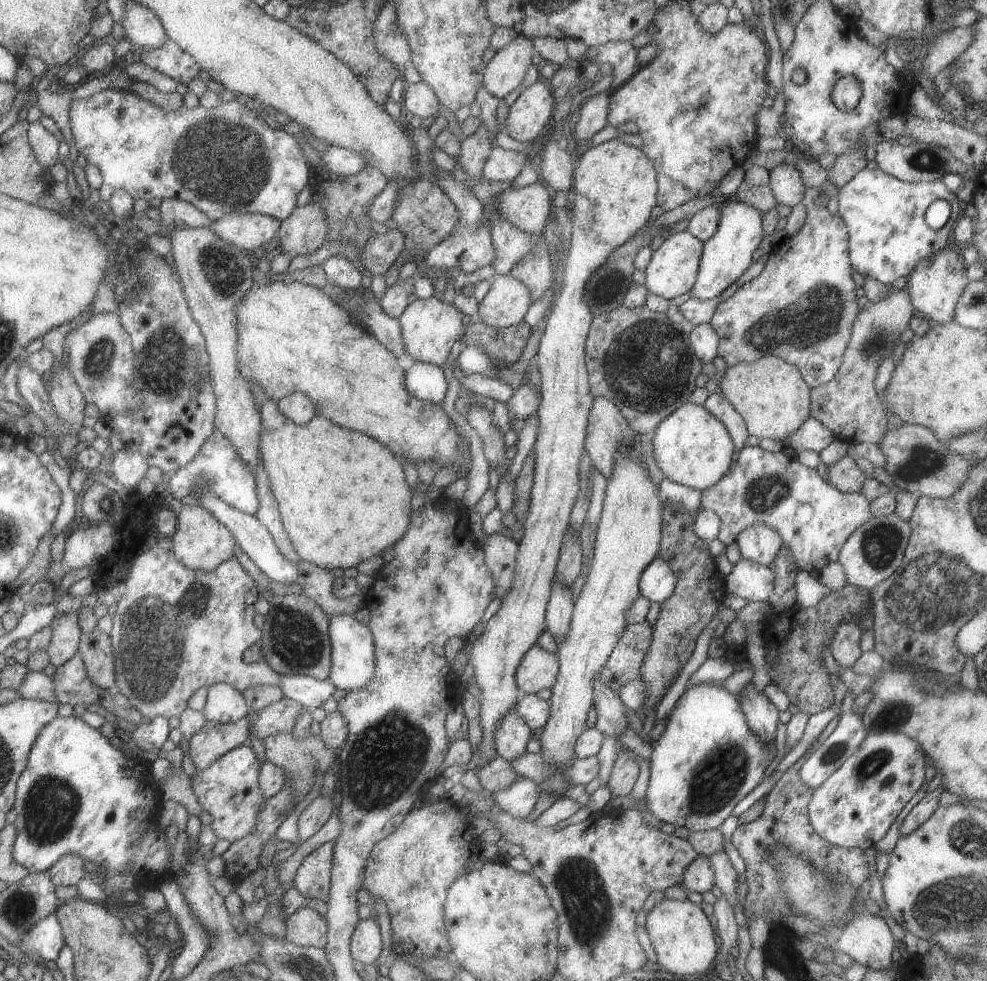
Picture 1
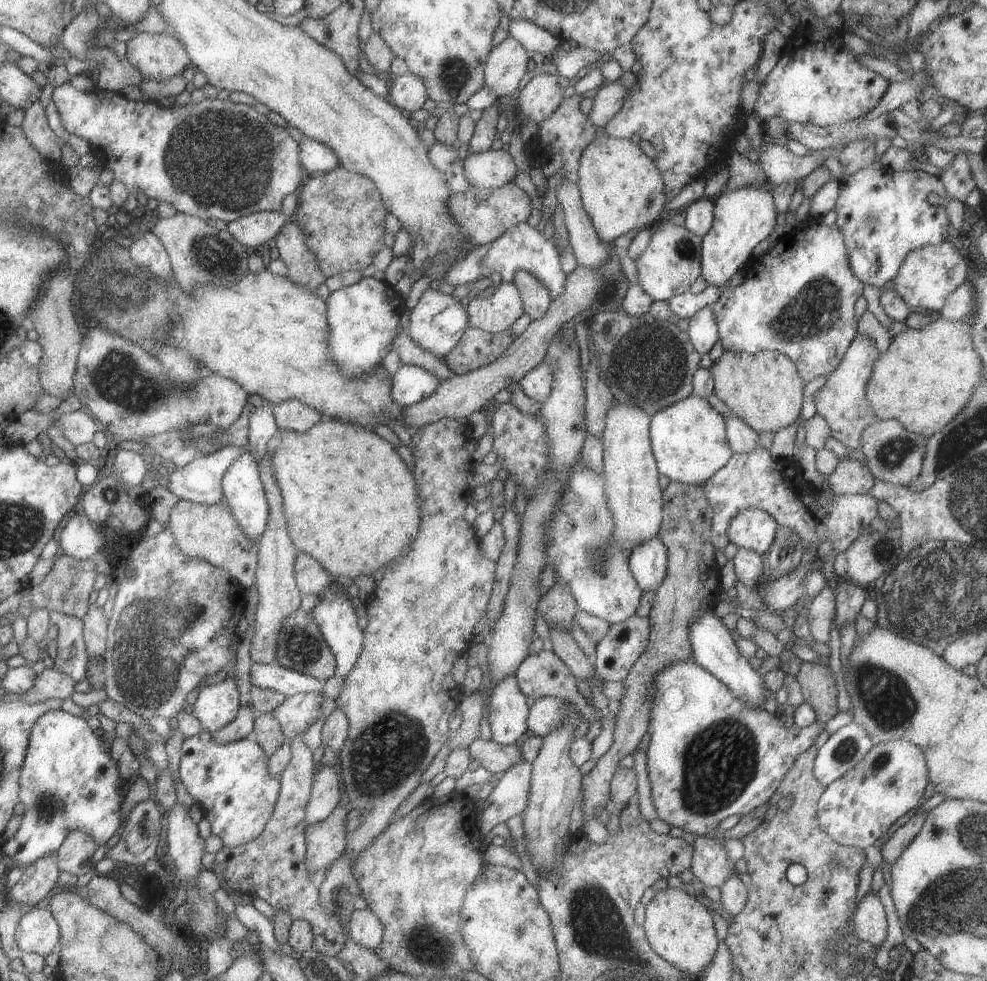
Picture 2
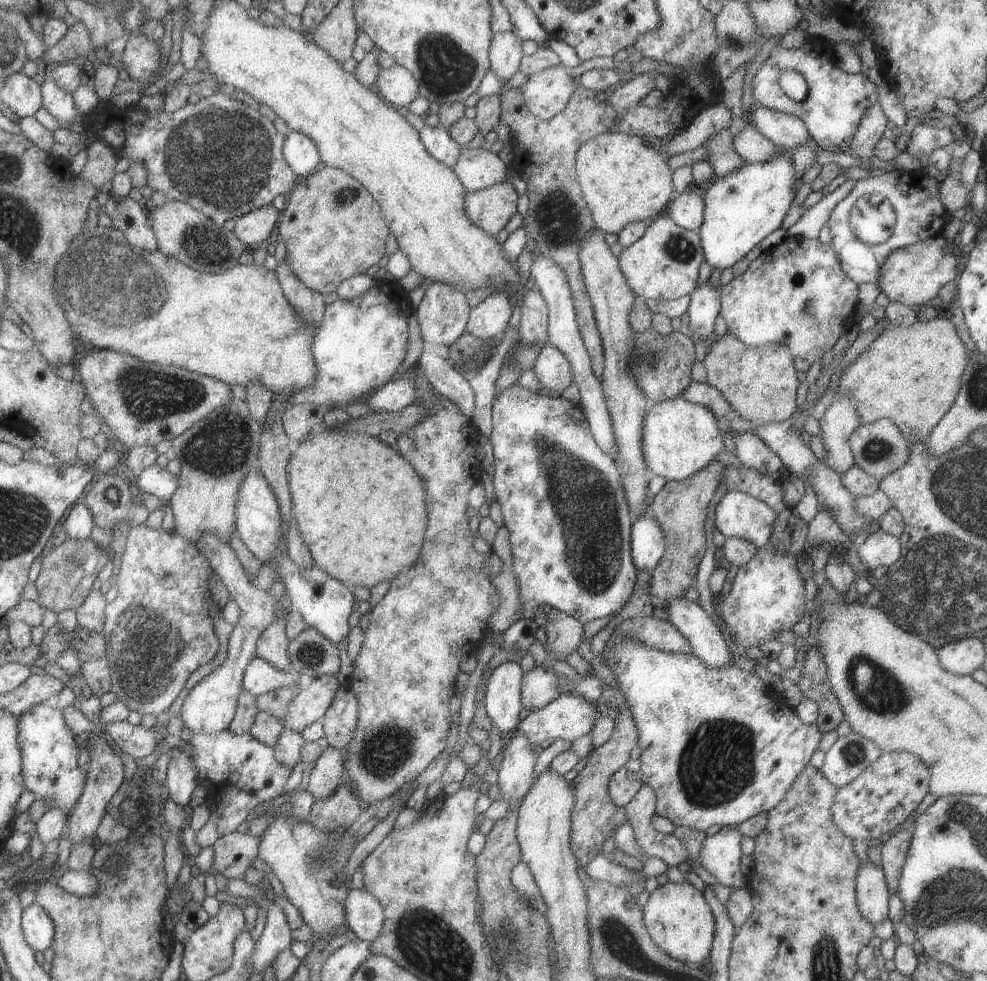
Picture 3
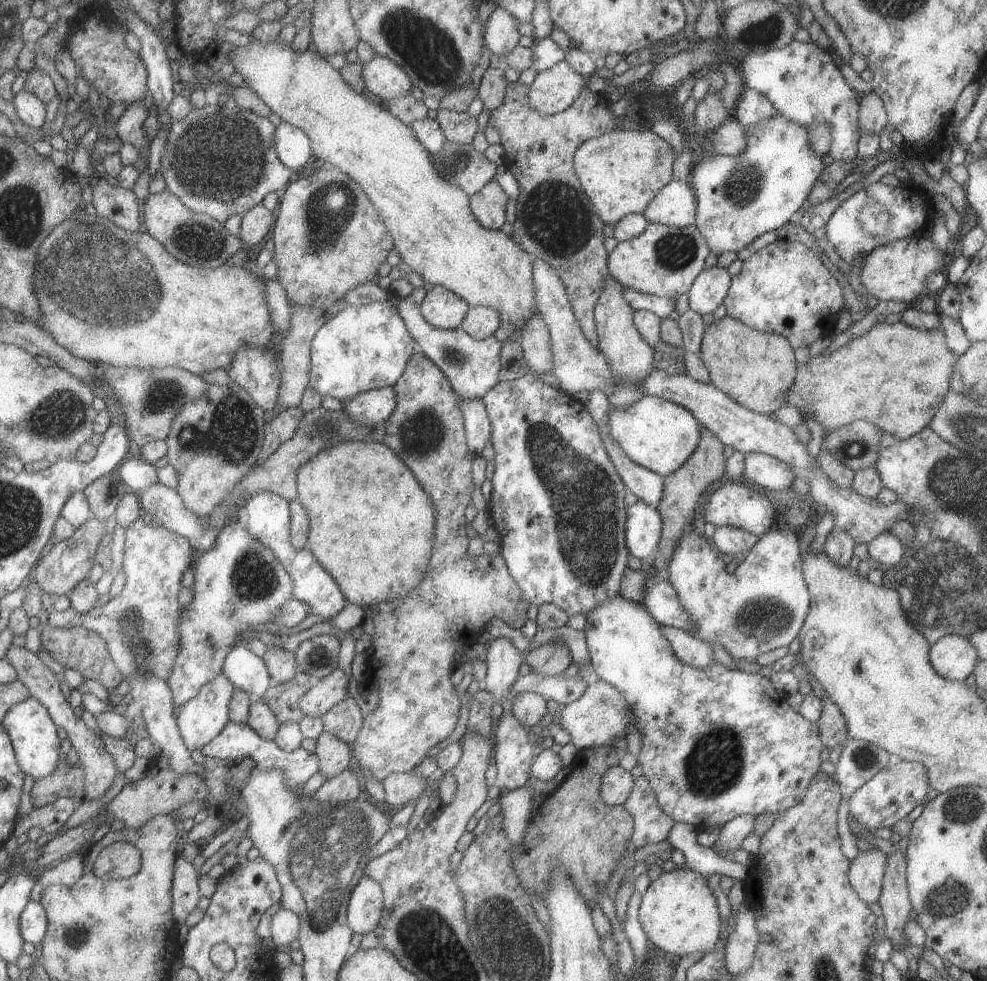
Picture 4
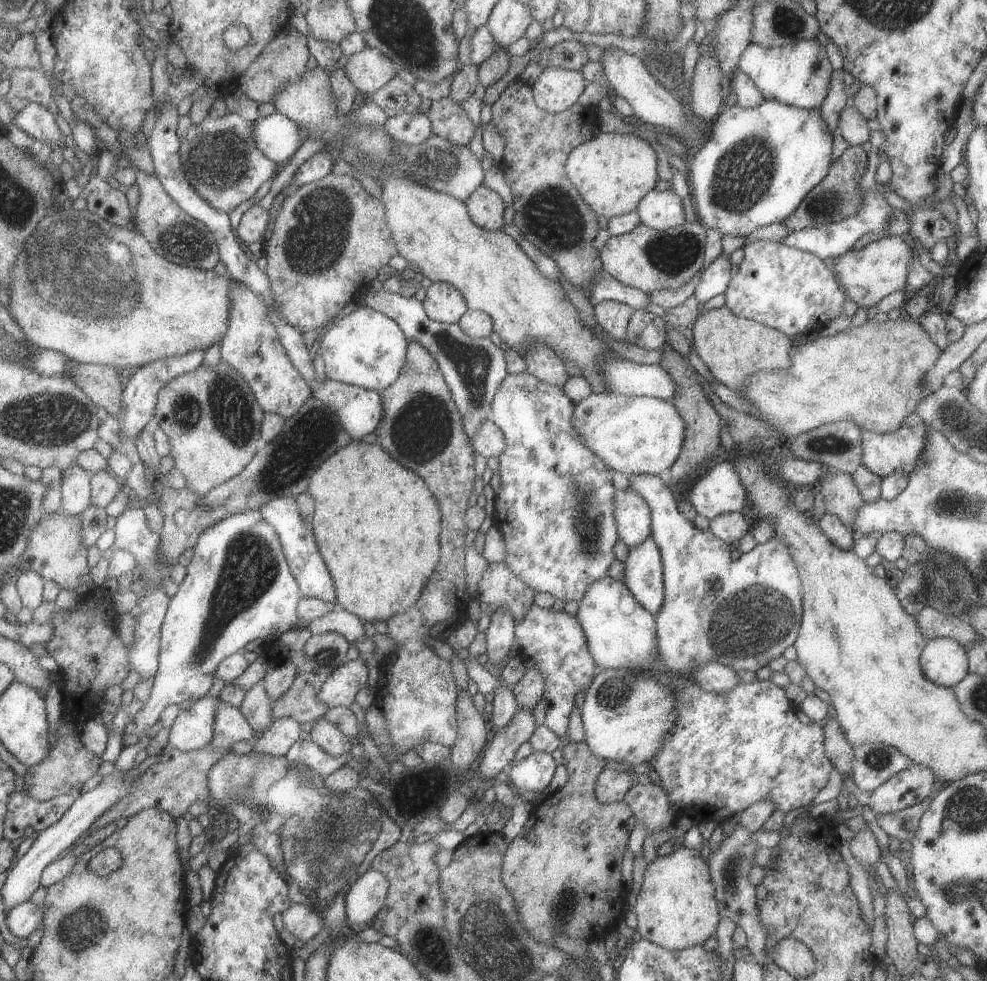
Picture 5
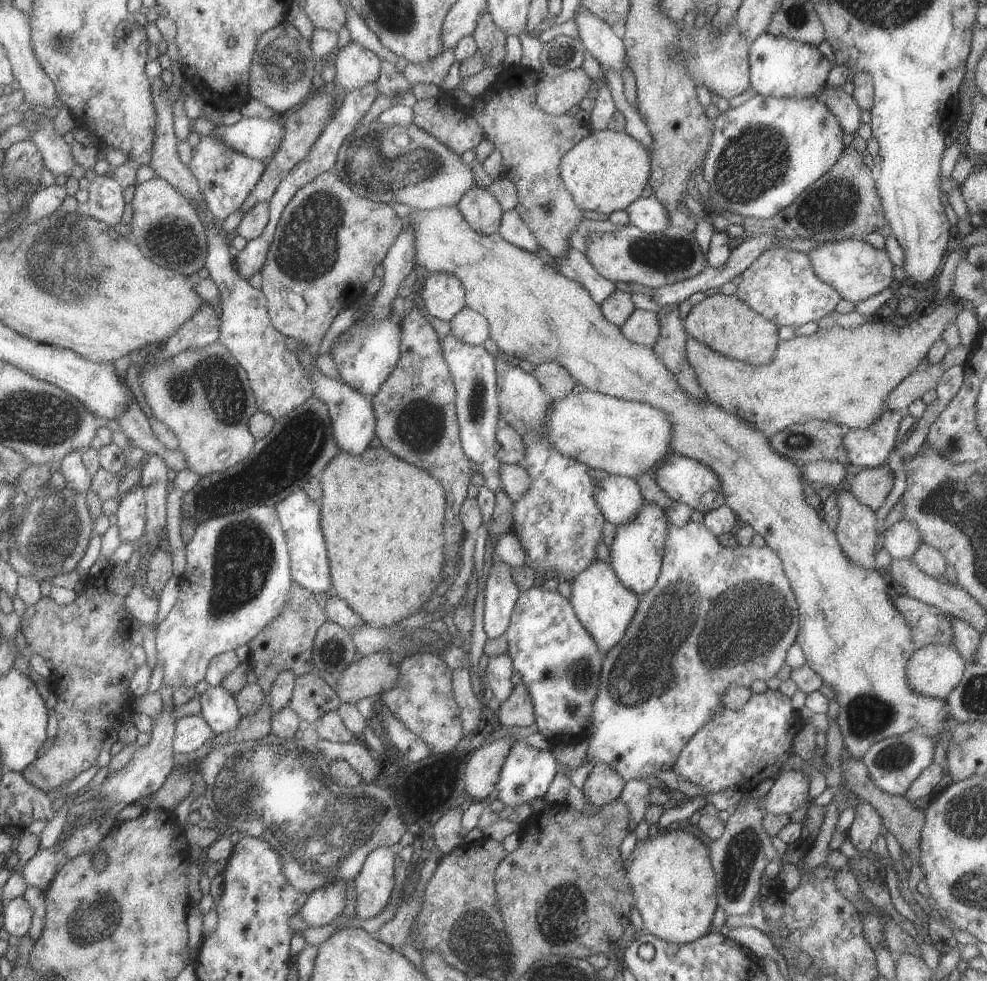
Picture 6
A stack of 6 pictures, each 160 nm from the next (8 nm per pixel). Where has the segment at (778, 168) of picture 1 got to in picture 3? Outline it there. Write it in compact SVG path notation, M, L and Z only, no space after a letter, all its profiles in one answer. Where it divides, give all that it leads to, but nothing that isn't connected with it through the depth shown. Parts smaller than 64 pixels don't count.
M746 124L739 133L732 136L731 146L734 153L745 163L766 161L779 151L787 151L776 147L751 124Z

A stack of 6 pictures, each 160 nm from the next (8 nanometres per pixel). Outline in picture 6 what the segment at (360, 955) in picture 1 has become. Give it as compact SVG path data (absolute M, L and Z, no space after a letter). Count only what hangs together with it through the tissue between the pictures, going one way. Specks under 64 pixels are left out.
M375 848L367 854L359 873L353 880L355 912L357 919L376 916L389 901L393 884L394 849Z

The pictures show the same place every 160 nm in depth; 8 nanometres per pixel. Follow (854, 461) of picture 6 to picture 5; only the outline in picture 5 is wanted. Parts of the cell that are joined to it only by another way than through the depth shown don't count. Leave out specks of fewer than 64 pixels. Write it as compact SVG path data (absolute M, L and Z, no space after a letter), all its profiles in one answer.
M911 412L899 424L899 428L895 432L875 434L870 431L863 431L863 434L861 434L861 440L863 440L861 465L865 466L872 474L879 476L880 479L889 476L897 468L905 470L907 476L909 476L911 470L915 468L917 460L921 460L921 456L923 456L923 446L925 446L925 440L927 440L927 436L925 436L927 430L925 428L927 426L923 423L923 420L915 412Z

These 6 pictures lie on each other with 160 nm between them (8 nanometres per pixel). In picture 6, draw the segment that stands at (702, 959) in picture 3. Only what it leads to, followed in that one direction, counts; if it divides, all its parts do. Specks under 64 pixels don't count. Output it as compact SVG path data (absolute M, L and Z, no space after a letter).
M676 825L665 831L654 831L653 836L648 836L641 842L636 842L633 852L623 860L625 878L631 888L634 907L643 922L642 932L655 936L673 944L689 944L693 940L705 936L711 930L712 918L716 906L716 880L707 847L699 838L690 834L689 830L682 830Z

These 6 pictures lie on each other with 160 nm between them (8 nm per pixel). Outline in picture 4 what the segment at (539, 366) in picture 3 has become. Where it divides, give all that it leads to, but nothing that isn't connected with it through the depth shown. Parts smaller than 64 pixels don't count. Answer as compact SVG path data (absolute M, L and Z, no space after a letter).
M535 258L532 262L532 284L533 296L535 296L535 308L543 318L550 335L550 348L553 362L553 370L550 374L555 376L559 385L558 389L567 395L573 395L575 392L585 390L599 390L605 396L609 397L611 388L613 388L613 378L609 364L605 356L599 352L598 348L591 346L581 333L579 324L575 320L569 298L565 292L565 286L557 277L555 268L545 264L543 260Z

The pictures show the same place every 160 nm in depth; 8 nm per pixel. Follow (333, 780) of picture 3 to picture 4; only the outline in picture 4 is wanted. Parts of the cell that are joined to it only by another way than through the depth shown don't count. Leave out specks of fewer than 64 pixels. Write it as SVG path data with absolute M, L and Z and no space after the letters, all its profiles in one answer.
M323 732L317 738L314 754L319 760L317 772L324 777L324 780L329 780L347 769L352 757L350 745L335 739L335 736L327 732Z

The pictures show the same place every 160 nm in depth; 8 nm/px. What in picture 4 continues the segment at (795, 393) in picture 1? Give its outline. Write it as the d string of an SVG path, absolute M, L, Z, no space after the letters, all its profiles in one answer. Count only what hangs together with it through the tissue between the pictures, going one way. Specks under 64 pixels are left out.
M727 315L705 326L700 346L700 358L707 368L709 384L737 405L765 416L788 404L789 388L796 376L793 353L784 336L753 330Z

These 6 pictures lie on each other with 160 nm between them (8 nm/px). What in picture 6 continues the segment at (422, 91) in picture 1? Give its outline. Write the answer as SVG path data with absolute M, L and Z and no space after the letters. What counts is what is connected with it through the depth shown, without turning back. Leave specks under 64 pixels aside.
M350 41L335 56L335 78L332 87L343 88L347 92L363 88L365 84L375 84L381 70L381 59L373 52Z

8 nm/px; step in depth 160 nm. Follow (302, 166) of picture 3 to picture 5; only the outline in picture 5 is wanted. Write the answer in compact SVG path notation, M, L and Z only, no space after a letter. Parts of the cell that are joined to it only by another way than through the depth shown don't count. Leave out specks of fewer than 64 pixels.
M277 112L250 124L251 138L260 155L267 156L279 167L285 165L302 144L298 127Z

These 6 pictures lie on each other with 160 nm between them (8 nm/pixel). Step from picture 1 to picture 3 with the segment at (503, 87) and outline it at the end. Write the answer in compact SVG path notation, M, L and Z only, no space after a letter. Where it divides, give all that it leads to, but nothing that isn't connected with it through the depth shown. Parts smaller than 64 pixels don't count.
M501 31L491 37L488 61L498 79L508 80L518 70L523 55L521 40L512 31Z

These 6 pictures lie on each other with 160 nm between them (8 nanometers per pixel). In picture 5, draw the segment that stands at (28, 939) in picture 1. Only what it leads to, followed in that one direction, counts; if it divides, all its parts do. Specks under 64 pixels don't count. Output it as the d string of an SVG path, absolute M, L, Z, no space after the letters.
M30 901L21 902L7 910L4 917L8 932L15 939L25 939L43 924L43 908Z

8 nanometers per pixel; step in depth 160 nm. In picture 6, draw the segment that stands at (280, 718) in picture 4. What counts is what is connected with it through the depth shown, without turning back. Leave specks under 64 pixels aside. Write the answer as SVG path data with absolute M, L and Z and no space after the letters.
M317 672L306 673L294 679L294 688L288 708L299 720L313 726L327 712L336 711L339 698Z

